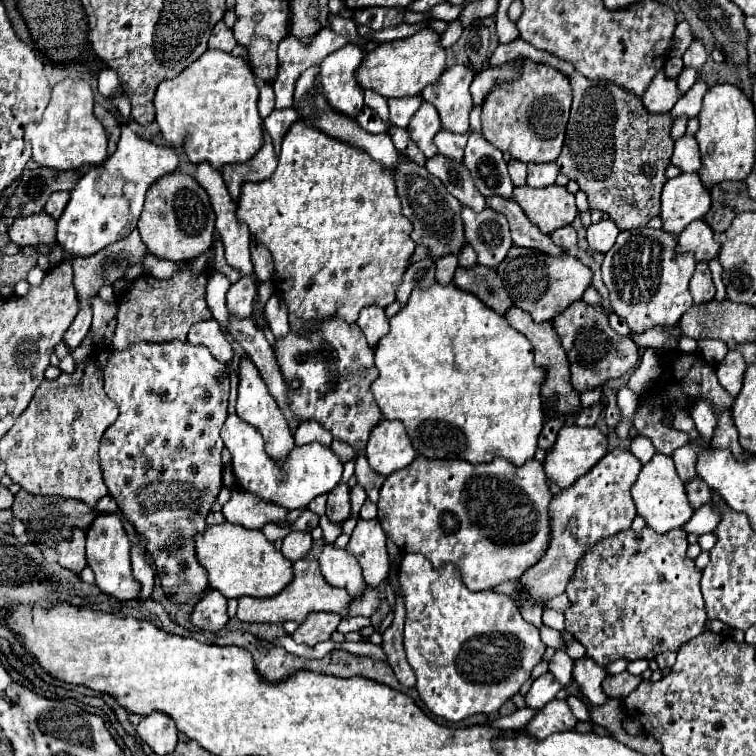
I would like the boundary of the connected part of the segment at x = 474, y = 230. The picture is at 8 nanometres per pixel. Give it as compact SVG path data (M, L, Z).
M463 207L461 219L465 239L477 253L477 265L495 269L505 259L509 247L513 245L507 219L489 207L483 209L481 213Z

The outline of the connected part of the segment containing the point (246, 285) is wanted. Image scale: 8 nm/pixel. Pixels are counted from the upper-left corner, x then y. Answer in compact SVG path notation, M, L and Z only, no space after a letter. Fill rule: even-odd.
M243 275L237 283L231 285L227 293L227 309L237 317L251 317L255 299L255 277Z

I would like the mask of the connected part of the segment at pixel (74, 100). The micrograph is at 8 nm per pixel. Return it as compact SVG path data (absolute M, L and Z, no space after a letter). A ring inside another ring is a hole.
M79 77L59 81L53 87L43 117L25 127L25 139L33 147L33 161L41 167L67 171L79 169L81 165L99 165L107 157L107 139L103 125L93 115L93 91L89 83Z

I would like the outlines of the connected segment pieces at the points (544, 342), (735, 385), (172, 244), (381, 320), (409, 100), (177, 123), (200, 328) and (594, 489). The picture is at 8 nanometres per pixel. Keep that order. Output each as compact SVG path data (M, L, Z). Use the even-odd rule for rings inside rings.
M519 307L507 309L503 317L509 321L509 325L511 325L513 329L517 329L519 333L523 333L523 335L531 341L531 345L533 345L533 349L535 349L535 365L547 369L547 371L545 371L545 381L543 381L543 385L541 385L541 399L543 399L545 403L553 403L553 405L555 405L555 409L557 409L555 417L559 417L559 415L563 415L563 413L571 413L573 409L577 409L577 405L579 405L579 395L573 395L573 393L571 393L567 355L565 355L563 347L561 347L561 341L559 341L557 333L555 333L551 321L535 323L535 321L531 319L531 315L529 315L527 311L519 309Z
M729 351L721 363L717 363L715 371L719 377L719 383L727 389L729 395L737 395L743 385L747 363L743 361L743 355L739 351Z
M169 173L163 179L157 179L145 197L145 207L137 223L139 235L147 249L167 261L189 261L211 247L213 233L215 233L215 213L211 209L209 197L205 189L195 179L185 173ZM195 193L197 193L197 215L195 215Z
M367 305L361 309L357 325L361 327L361 331L365 333L369 345L377 345L377 341L387 335L389 331L389 319L385 315L385 309L379 305Z
M403 97L403 99L389 99L389 113L391 113L391 123L397 127L405 127L415 109L421 105L421 97Z
M207 49L197 61L183 69L183 73L159 83L153 105L155 121L163 139L171 147L181 147L189 155L191 163L207 161L215 169L229 163L245 163L259 151L263 143L263 119L257 113L257 87L251 67L241 57L233 57L231 53Z
M209 319L209 321L203 321L203 323L195 323L189 329L187 343L205 345L209 349L209 353L221 363L229 363L231 357L233 357L233 349L229 345L221 325L215 319Z
M613 449L595 467L591 467L589 473L579 477L571 487L563 489L551 499L551 539L539 561L517 579L521 591L515 603L519 607L523 607L525 603L539 603L547 607L549 599L565 593L565 587L575 573L577 563L587 551L591 551L599 541L631 527L631 521L637 513L629 489L641 467L643 465L639 463L639 459L633 457L627 449Z

